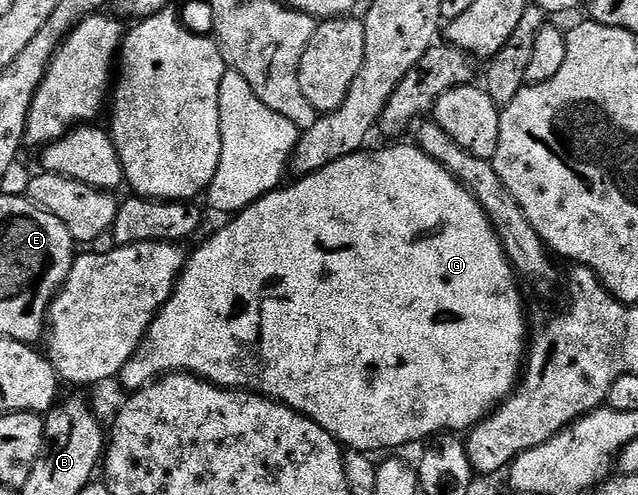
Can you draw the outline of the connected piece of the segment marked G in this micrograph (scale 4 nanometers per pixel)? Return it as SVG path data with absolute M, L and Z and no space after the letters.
M404 142L393 143L396 144L393 148L380 148L377 152L361 150L350 154L346 158L338 158L338 162L330 162L330 166L312 172L309 176L293 179L294 182L289 188L281 186L274 192L268 192L262 198L258 198L258 202L254 202L249 208L243 208L242 211L235 213L229 219L232 220L229 224L222 225L205 244L198 245L193 252L190 252L184 270L180 273L180 278L177 280L171 295L161 305L155 318L152 319L148 332L145 333L144 339L140 341L140 346L130 358L130 362L126 362L126 366L120 371L119 383L124 383L128 390L135 390L144 388L147 384L165 374L191 374L199 376L201 380L206 380L210 384L215 384L217 388L247 389L247 391L254 392L258 396L266 396L269 400L277 400L278 403L286 405L287 408L293 408L301 416L319 426L323 432L329 432L335 440L340 441L345 449L369 454L377 454L376 452L382 451L383 448L404 448L407 444L416 444L419 440L424 439L424 441L427 441L429 438L436 438L441 434L464 434L475 429L476 425L489 412L503 404L518 387L518 377L521 375L522 365L526 360L526 341L530 336L530 324L524 321L524 304L520 301L521 285L518 283L518 277L512 263L508 261L508 255L502 250L500 240L496 236L496 228L490 222L490 218L486 218L486 214L477 200L441 164L434 162L434 158L430 158L411 143L408 143L409 145L400 143Z

